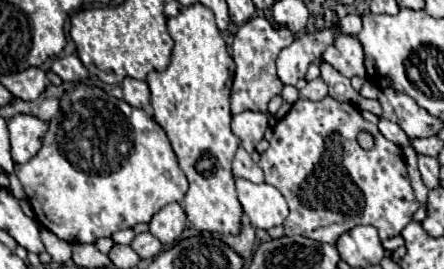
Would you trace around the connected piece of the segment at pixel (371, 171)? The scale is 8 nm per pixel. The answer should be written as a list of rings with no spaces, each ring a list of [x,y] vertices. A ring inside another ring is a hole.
[[[325,97],[317,103],[307,99],[295,101],[291,111],[273,127],[269,149],[261,155],[259,167],[265,173],[265,183],[277,187],[287,199],[289,217],[283,223],[285,235],[303,235],[313,241],[333,245],[345,231],[357,225],[373,225],[381,239],[389,239],[399,235],[403,227],[413,219],[413,213],[421,207],[413,195],[401,147],[385,139],[375,123],[363,119],[355,105],[339,103],[333,97]],[[361,131],[373,135],[373,149],[359,147],[357,135]]]

